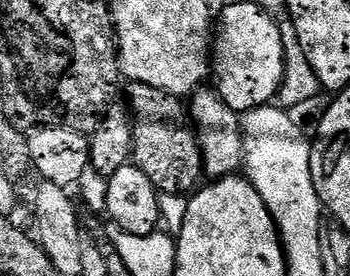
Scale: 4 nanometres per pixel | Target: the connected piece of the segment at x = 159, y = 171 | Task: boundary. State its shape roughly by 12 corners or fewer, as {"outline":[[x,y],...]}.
{"outline":[[129,82],[132,161],[162,195],[202,185],[186,103]]}

